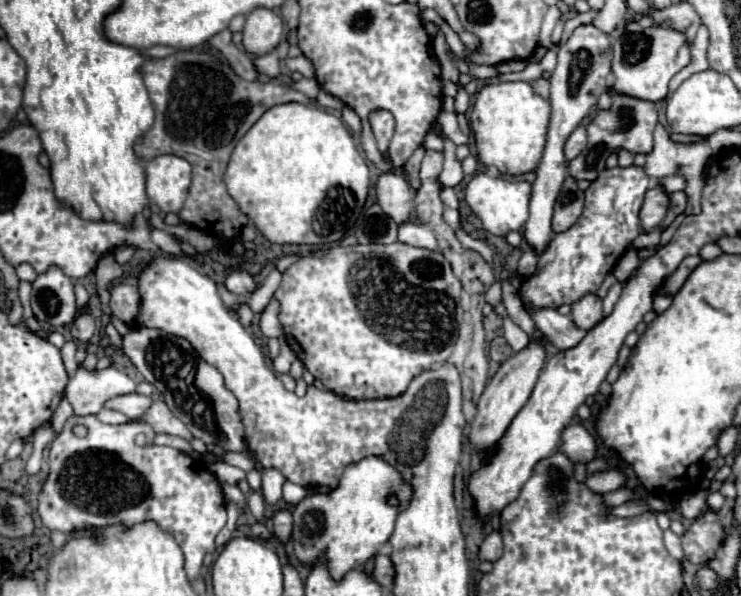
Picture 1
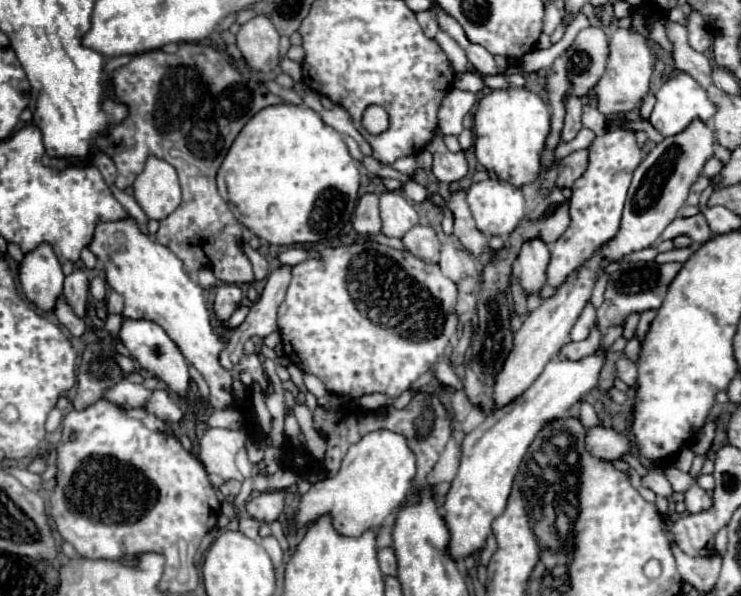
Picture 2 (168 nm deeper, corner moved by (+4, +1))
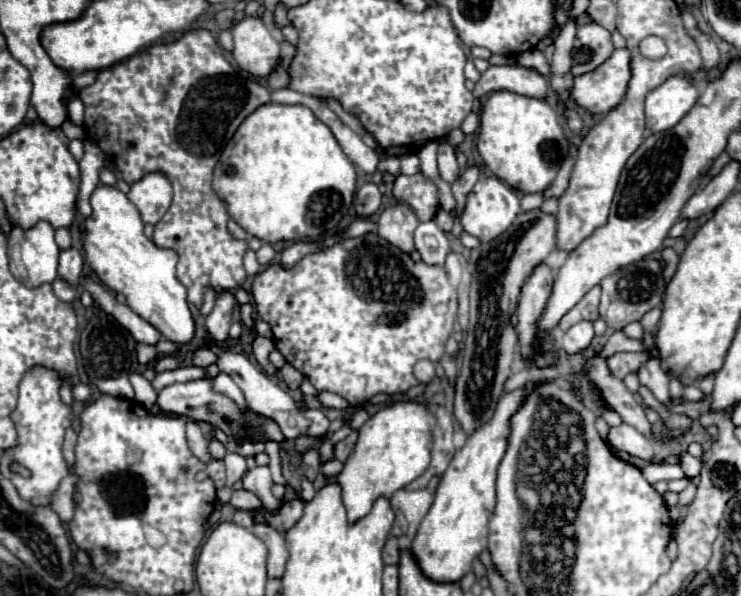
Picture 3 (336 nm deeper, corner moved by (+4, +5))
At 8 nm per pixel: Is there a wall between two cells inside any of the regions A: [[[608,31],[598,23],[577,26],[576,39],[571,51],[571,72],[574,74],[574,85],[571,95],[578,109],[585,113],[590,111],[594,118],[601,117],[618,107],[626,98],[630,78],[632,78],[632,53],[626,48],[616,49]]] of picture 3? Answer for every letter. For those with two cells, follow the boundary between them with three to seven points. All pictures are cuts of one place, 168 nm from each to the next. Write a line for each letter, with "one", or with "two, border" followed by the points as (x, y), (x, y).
A: two, border (614, 47), (600, 66), (596, 66), (592, 70), (575, 77)

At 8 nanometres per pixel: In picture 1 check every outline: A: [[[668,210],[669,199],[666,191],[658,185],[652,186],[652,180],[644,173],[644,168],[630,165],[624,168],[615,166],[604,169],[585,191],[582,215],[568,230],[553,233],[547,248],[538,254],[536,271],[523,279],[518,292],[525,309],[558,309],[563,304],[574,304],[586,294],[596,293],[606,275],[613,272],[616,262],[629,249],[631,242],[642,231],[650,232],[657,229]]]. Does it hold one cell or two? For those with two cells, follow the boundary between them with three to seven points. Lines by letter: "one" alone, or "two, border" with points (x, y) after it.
A: two, border (652, 186), (645, 193), (638, 213), (638, 222), (642, 230)

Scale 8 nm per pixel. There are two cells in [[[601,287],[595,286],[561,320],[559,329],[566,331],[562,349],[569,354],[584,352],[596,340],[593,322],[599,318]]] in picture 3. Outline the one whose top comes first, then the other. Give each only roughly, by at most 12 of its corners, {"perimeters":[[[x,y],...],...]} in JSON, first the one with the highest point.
{"perimeters":[[[595,286],[561,320],[567,331],[579,321],[597,321],[601,287]],[[582,320],[562,337],[569,354],[584,352],[596,340],[593,321]]]}

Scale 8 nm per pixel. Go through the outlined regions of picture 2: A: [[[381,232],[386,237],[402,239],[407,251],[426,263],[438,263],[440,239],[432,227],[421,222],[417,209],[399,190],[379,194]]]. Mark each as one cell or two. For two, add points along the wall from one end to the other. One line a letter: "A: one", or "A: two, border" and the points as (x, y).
A: two, border (421, 222), (412, 226), (402, 239)

